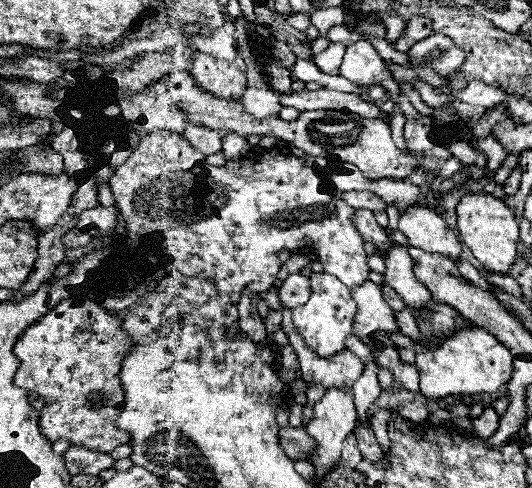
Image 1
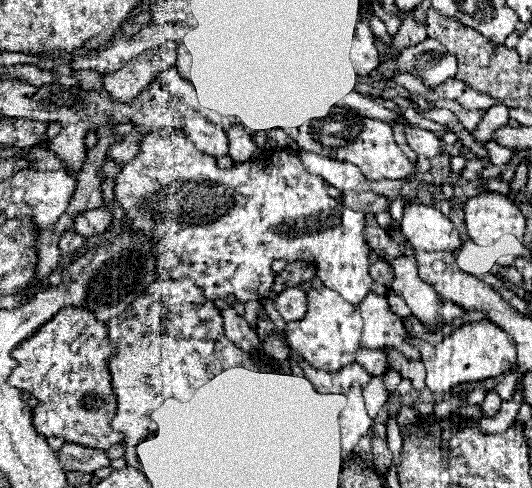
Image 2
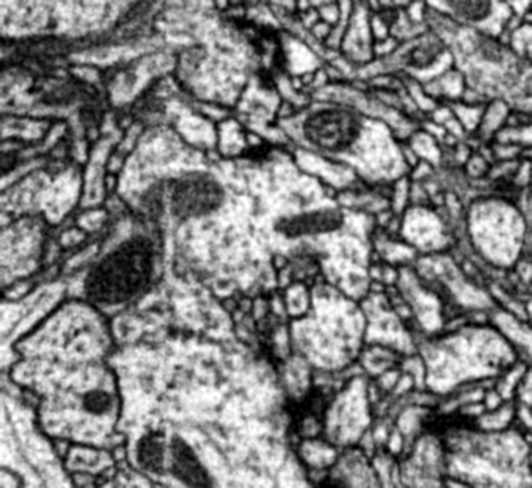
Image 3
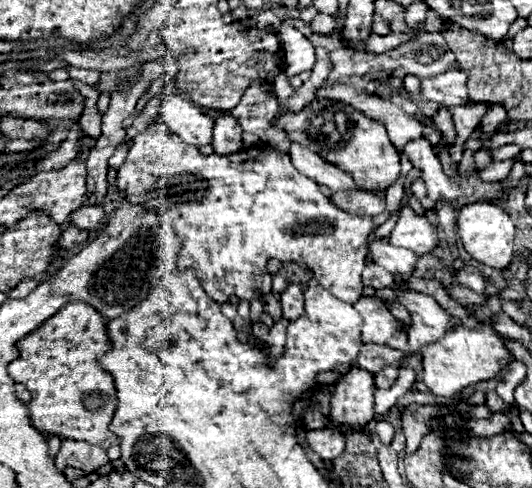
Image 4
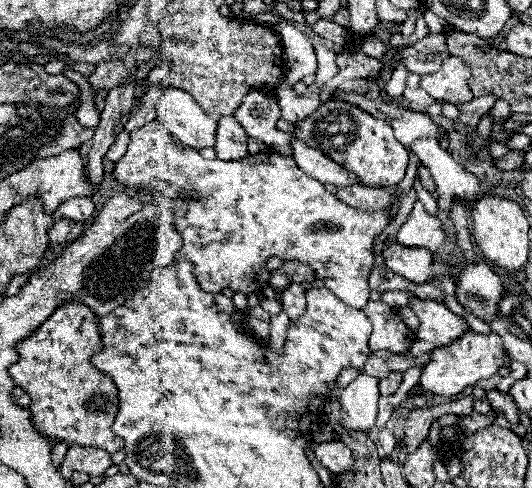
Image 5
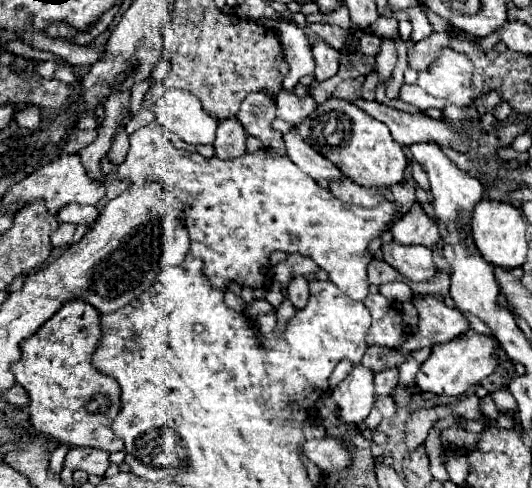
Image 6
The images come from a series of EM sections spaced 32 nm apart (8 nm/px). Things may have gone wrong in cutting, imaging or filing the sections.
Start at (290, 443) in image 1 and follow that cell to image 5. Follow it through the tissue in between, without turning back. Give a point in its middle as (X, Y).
(336, 456)

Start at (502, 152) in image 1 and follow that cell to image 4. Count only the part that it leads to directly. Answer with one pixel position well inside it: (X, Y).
(505, 153)

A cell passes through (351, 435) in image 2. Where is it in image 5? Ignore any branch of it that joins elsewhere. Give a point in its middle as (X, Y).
(359, 404)

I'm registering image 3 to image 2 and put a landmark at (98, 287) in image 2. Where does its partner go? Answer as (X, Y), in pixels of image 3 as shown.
(101, 282)

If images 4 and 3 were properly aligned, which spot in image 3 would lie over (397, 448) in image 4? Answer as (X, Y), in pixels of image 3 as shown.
(392, 453)

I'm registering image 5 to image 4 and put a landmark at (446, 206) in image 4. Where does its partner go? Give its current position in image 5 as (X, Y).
(457, 199)

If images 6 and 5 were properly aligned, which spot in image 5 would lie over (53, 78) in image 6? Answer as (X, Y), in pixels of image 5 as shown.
(57, 75)

